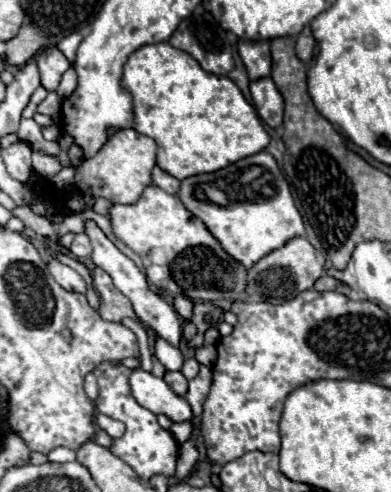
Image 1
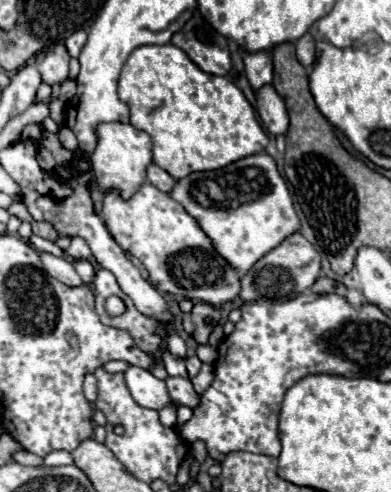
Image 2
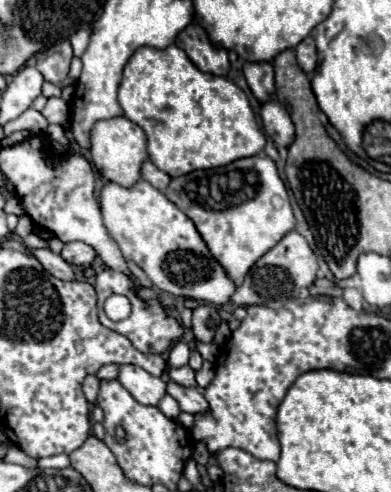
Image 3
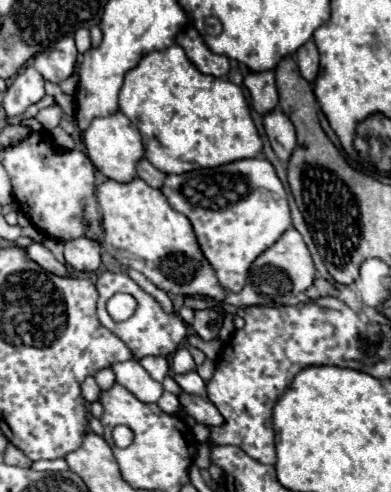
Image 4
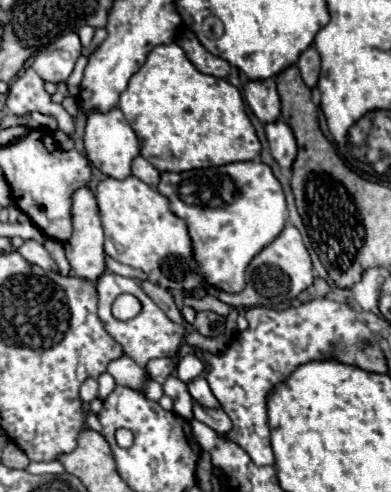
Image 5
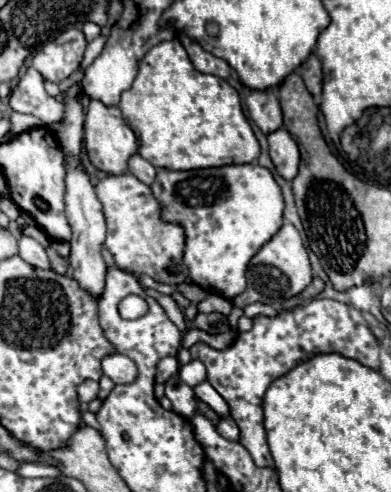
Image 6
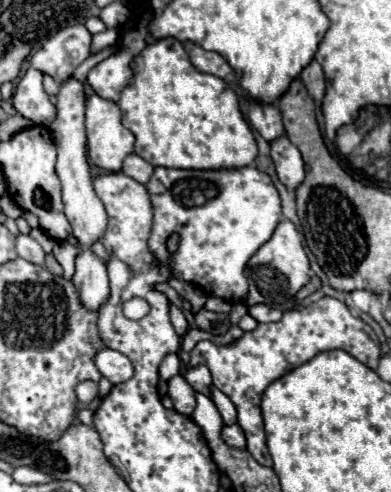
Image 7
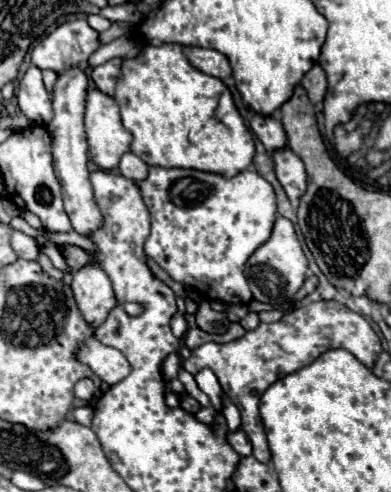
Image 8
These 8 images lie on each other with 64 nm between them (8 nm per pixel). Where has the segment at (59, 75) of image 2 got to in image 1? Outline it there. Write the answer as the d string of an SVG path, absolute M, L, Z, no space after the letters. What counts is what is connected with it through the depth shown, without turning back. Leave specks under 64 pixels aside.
M56 46L44 48L42 52L38 52L36 62L38 62L40 76L42 76L42 86L46 90L56 90L62 74L70 68L68 58Z

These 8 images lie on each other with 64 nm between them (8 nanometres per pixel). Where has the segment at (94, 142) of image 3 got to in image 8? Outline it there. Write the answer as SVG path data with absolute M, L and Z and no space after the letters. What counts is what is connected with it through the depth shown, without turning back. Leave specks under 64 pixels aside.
M98 88L86 96L86 136L90 158L104 170L118 166L120 156L130 150L132 134L124 130L116 100Z

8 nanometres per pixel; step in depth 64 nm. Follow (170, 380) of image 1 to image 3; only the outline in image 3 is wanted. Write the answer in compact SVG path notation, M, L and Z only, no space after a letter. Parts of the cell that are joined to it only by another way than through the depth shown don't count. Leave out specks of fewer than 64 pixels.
M176 382L168 384L168 394L176 398L176 402L180 404L182 412L190 412L190 414L200 414L200 412L208 412L208 402L204 400L202 392L196 388L184 388Z

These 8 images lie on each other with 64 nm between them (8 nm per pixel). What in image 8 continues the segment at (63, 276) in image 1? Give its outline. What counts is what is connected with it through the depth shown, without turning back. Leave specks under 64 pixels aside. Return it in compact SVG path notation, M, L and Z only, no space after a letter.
M14 230L10 244L12 244L14 252L18 254L18 258L26 258L26 260L36 260L38 258L40 248L36 246L36 240L30 238L30 236L26 236L24 232Z

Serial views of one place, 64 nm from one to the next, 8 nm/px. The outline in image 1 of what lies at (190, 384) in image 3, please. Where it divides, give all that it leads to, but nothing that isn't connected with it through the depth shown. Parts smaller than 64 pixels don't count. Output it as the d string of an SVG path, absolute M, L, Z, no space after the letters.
M158 338L158 340L154 342L154 354L156 354L156 358L164 364L166 370L170 370L170 372L178 372L178 370L182 370L184 358L182 358L180 350L174 348L174 346L170 346L166 340Z

